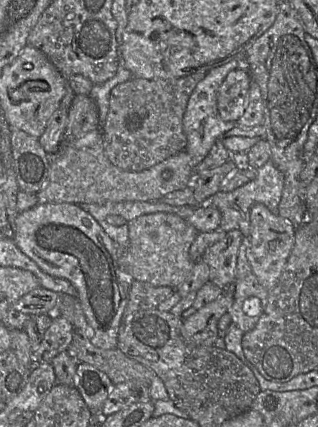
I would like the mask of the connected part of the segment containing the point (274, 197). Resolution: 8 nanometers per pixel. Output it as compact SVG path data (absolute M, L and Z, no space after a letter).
M272 160L266 162L263 166L256 169L256 177L247 184L230 192L218 191L202 204L213 206L221 213L221 222L219 229L228 232L239 230L245 239L250 236L250 208L255 203L264 204L272 213L278 214L284 189L284 175L277 169Z

